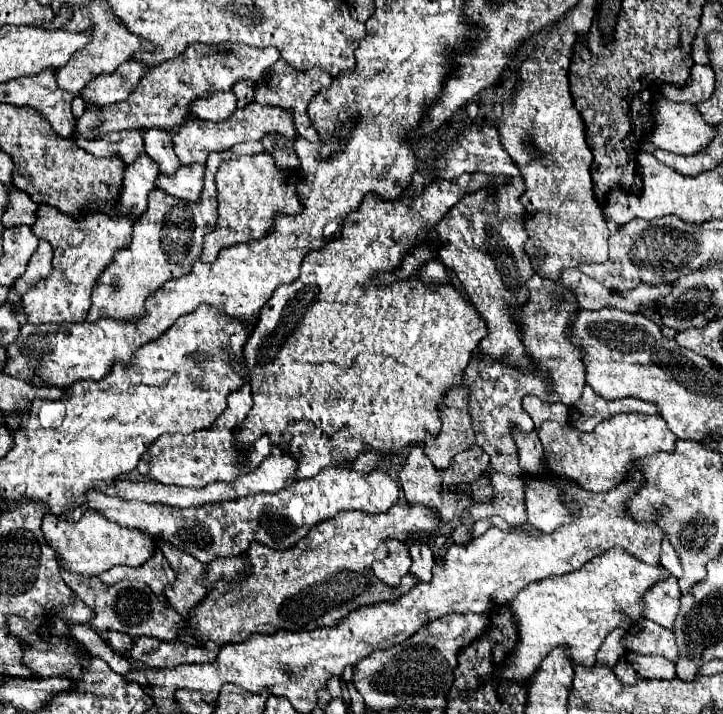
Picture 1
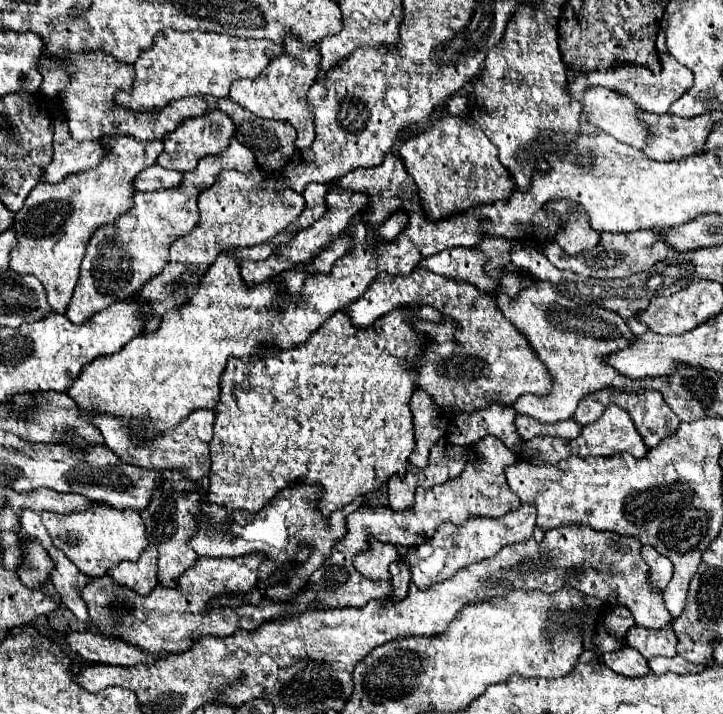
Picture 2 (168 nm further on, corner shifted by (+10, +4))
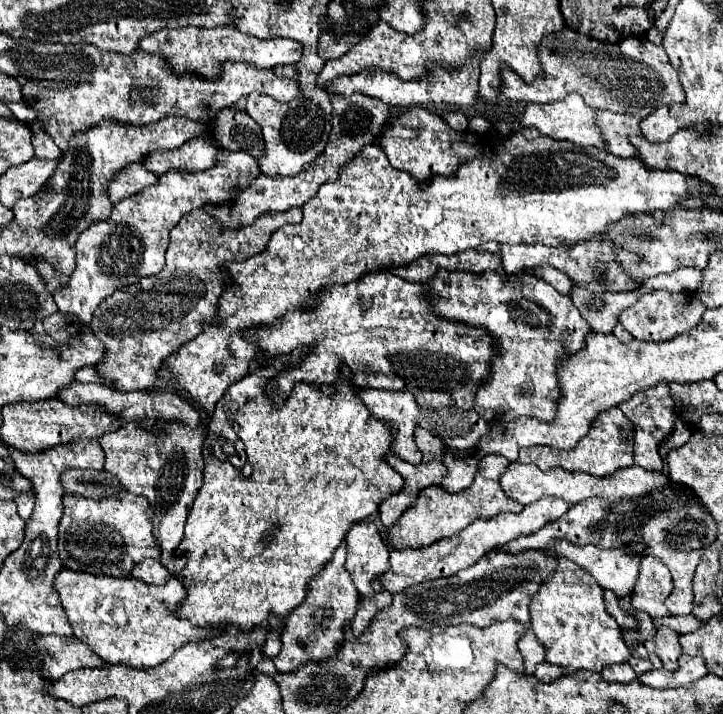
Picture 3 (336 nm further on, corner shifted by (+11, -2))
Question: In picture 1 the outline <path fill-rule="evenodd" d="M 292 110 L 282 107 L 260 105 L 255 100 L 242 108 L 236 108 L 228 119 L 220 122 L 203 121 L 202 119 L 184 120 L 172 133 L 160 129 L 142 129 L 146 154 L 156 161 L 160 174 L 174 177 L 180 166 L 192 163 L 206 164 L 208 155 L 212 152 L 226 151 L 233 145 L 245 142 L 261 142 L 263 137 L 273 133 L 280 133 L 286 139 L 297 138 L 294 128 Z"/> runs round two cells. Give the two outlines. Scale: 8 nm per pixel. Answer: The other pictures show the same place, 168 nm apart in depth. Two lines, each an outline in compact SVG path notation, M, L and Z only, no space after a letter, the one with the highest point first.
M253 100L242 108L236 108L236 111L225 121L212 122L187 118L173 130L171 134L172 147L180 159L181 166L192 165L192 163L206 164L208 155L212 152L226 151L233 145L240 143L261 142L263 137L273 133L280 133L286 139L295 139L297 131L294 126L292 110L260 105Z
M142 129L146 154L156 161L160 174L174 177L181 166L180 159L172 147L171 134L160 129Z

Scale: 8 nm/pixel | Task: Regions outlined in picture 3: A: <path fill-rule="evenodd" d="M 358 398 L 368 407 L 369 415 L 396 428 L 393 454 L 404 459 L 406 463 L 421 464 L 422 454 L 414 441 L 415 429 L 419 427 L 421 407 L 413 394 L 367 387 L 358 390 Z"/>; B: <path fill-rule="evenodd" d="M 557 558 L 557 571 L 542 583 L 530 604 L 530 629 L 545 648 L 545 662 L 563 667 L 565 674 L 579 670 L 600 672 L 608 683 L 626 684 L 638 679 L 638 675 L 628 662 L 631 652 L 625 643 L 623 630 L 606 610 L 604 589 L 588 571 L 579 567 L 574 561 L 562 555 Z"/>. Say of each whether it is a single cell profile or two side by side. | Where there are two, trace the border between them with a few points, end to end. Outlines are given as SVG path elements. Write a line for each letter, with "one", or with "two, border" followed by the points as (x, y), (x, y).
A: one
B: two, border (627, 662), (614, 662), (605, 665), (599, 671)

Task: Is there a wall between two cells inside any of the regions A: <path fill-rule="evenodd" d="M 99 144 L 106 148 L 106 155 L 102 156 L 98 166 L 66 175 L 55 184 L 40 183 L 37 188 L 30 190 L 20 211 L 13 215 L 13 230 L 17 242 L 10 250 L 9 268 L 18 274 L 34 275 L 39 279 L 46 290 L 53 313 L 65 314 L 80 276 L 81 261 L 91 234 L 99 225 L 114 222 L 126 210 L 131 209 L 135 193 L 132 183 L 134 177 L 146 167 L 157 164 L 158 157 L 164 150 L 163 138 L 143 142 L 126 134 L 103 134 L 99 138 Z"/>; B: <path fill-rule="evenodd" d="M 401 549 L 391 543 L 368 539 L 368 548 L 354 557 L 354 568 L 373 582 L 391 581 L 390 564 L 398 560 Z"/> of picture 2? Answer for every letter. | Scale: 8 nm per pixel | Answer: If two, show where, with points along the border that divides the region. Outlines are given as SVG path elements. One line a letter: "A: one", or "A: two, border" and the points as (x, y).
A: one
B: one

